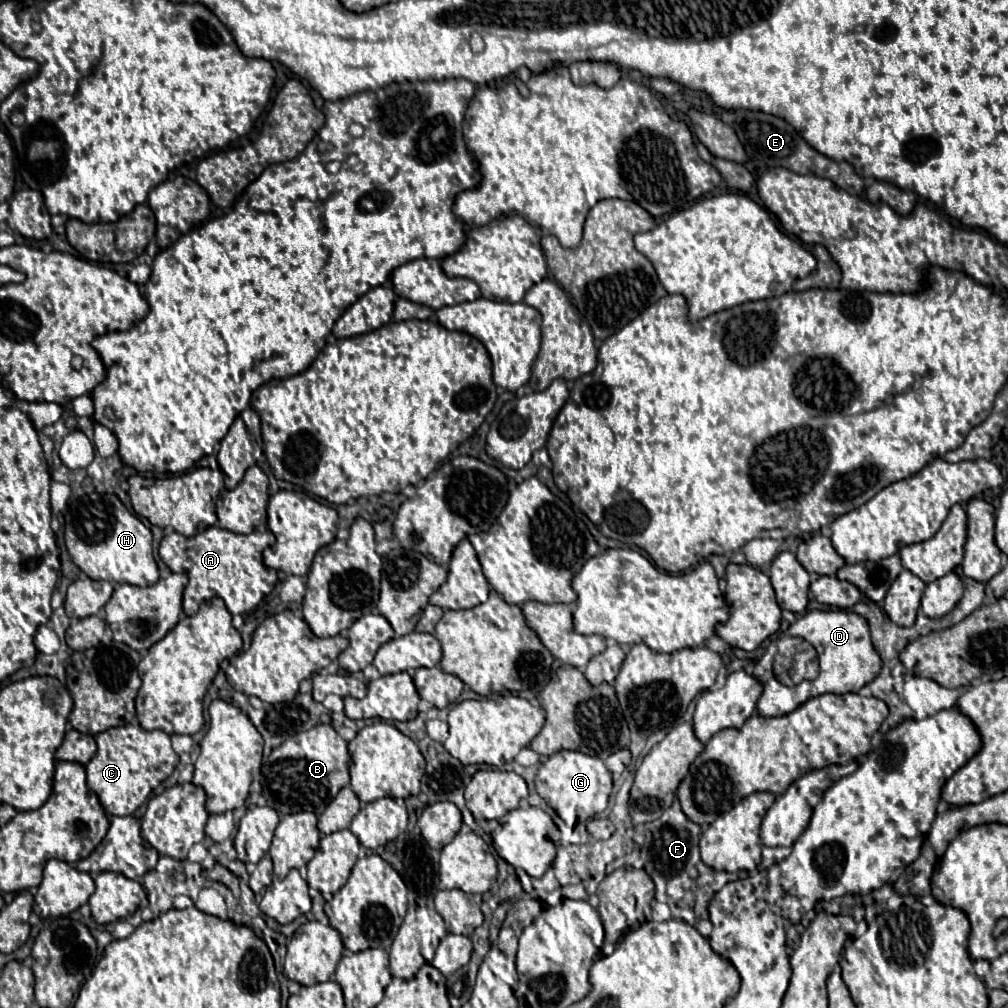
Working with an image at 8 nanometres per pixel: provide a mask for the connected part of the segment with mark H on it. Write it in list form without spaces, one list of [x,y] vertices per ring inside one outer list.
[[[88,494],[70,500],[64,524],[66,548],[72,562],[92,580],[152,586],[160,578],[152,554],[152,532],[114,494]]]

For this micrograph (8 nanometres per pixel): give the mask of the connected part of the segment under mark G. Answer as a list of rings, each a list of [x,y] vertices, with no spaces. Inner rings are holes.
[[[562,750],[550,756],[548,762],[538,768],[536,792],[546,800],[550,808],[556,810],[556,814],[566,822],[566,826],[574,828],[578,822],[586,822],[606,810],[612,792],[612,774],[600,758],[592,758],[582,752]]]

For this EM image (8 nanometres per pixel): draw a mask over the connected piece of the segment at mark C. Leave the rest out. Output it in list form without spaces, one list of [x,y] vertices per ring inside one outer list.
[[[126,724],[126,726],[118,726],[118,728],[110,728],[106,732],[100,732],[100,734],[96,734],[96,744],[98,744],[98,752],[86,764],[88,788],[98,794],[100,804],[112,816],[134,814],[148,800],[152,790],[156,786],[160,786],[174,772],[174,768],[178,764],[178,754],[172,750],[170,736],[166,732],[162,732],[162,730],[148,732],[140,724]]]

